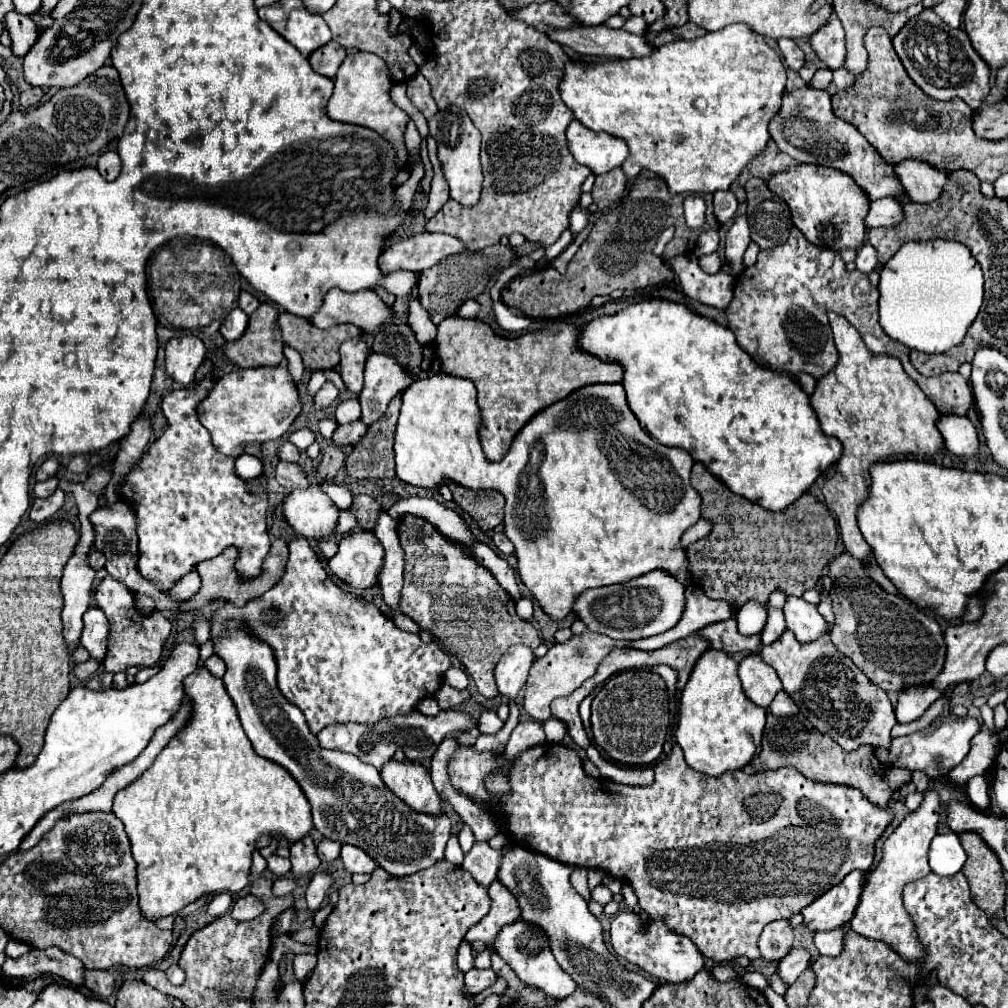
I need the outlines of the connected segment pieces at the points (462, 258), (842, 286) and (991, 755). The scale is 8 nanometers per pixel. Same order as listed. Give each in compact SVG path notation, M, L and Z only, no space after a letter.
M488 246L484 250L476 250L476 252L462 252L462 254L454 254L450 258L440 260L436 266L424 270L420 274L420 282L418 282L418 290L420 290L420 304L422 308L430 314L432 322L438 326L444 318L454 316L458 312L458 308L462 306L462 302L470 300L470 298L478 298L486 286L510 264L516 262L516 252L510 246Z
M798 228L790 230L784 244L758 254L754 266L746 268L734 288L734 300L726 308L728 326L734 332L742 350L746 350L760 366L798 376L802 372L822 378L838 362L828 310L842 314L862 334L872 354L894 356L902 362L906 374L922 388L934 406L948 416L966 416L974 398L968 380L958 372L946 372L932 378L922 376L910 364L910 350L900 346L878 324L878 288L868 282L860 270L846 272L838 252L810 244Z
M982 728L970 742L968 756L948 774L948 780L956 786L962 786L968 778L976 774L984 774L986 768L996 760L1000 750L998 736L988 734L986 728Z

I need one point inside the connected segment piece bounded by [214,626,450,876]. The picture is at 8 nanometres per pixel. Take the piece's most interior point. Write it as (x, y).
(350, 804)

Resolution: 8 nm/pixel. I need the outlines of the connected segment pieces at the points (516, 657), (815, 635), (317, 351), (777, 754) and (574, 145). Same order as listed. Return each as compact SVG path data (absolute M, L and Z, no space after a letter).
M524 644L510 646L504 652L504 656L500 658L496 672L494 672L500 694L514 700L518 690L524 686L524 682L528 678L528 670L530 670L532 662L534 662L534 656L532 656L530 648L526 648Z
M788 596L784 616L788 630L792 630L800 642L814 642L828 632L828 622L824 616L814 604L808 604L804 598Z
M288 312L280 314L278 324L284 344L300 352L304 368L308 370L336 368L340 362L340 344L350 338L360 338L362 334L362 330L354 324L340 324L328 330L320 330L310 320Z
M768 714L768 722L762 736L762 750L750 762L754 770L762 770L762 768L774 770L774 768L790 766L814 782L844 784L844 786L858 788L874 806L886 808L892 794L900 790L906 782L910 782L912 772L902 768L888 768L884 764L882 764L882 770L876 772L872 764L880 764L872 746L860 746L854 752L844 752L838 744L832 742L830 736L820 734L802 714L784 716L784 718Z
M572 120L568 130L568 150L574 154L574 158L588 166L594 174L604 174L614 168L620 168L622 162L630 156L630 150L626 142L620 138L614 138L606 132L594 132L582 122Z

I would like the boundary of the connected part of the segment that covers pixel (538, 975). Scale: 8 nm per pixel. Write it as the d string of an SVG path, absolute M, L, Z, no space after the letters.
M520 920L504 926L500 930L500 934L496 936L496 952L502 956L504 962L510 964L510 968L516 972L516 976L528 986L536 986L556 998L566 998L576 990L576 982L560 966L556 966L548 940L536 926L524 924Z

